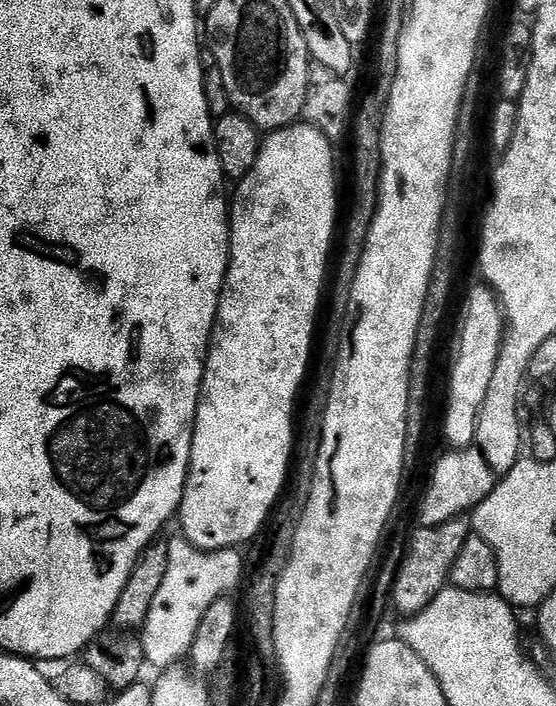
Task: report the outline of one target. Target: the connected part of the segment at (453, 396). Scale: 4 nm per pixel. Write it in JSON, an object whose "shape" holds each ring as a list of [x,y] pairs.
{"shape":[[[477,283],[477,288],[468,292],[464,300],[464,321],[460,324],[460,349],[456,352],[456,361],[452,364],[452,377],[448,380],[448,409],[444,412],[444,436],[453,449],[470,448],[476,442],[476,419],[482,410],[486,390],[490,390],[490,380],[494,378],[494,366],[500,353],[500,344],[504,340],[506,321],[502,315],[499,299],[487,284]]]}

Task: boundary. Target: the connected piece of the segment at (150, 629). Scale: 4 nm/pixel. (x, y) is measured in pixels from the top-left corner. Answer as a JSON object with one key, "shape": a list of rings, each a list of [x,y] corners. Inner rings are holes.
{"shape":[[[183,536],[169,539],[165,581],[147,615],[147,622],[140,632],[145,661],[156,670],[175,667],[182,656],[187,657],[192,649],[194,634],[214,602],[234,589],[241,576],[244,564],[237,549],[204,552],[194,547]]]}

